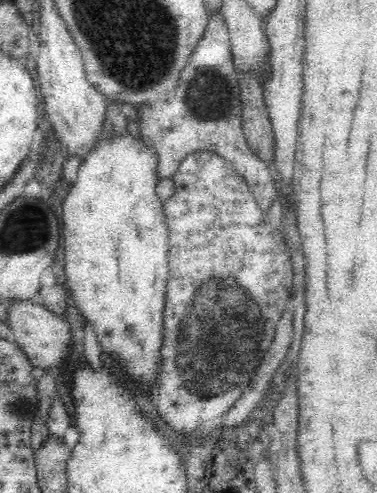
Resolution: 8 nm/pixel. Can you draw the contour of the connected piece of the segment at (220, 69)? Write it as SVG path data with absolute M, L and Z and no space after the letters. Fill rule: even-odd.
M215 12L209 17L206 32L198 41L192 56L188 59L187 65L182 69L179 85L172 98L161 107L141 106L137 110L137 116L141 140L143 140L143 144L149 150L152 150L155 158L157 158L155 172L156 177L159 179L174 178L178 168L180 168L180 163L186 156L200 151L214 152L217 156L228 161L236 170L236 173L249 184L252 196L264 213L267 213L278 199L276 187L274 186L275 181L269 174L269 168L250 151L244 138L242 130L241 86L232 60L228 27L221 13Z

